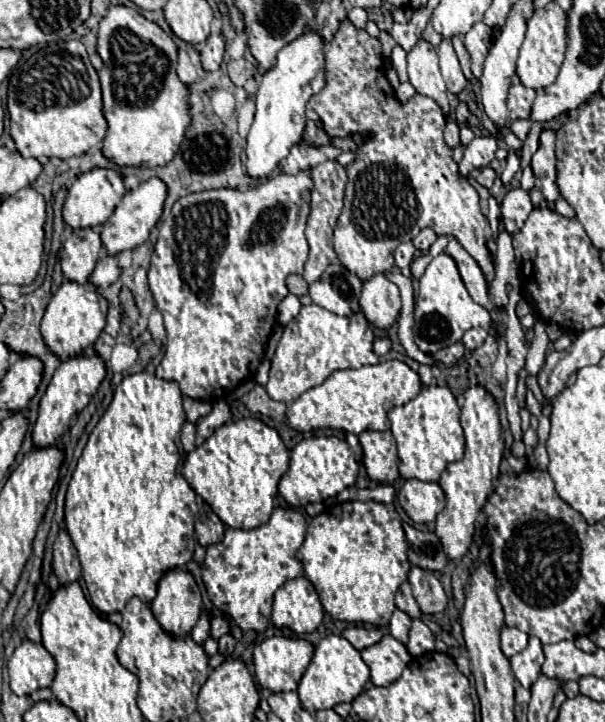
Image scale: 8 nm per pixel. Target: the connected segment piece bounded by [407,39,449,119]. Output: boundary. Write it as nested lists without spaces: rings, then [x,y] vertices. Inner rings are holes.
[[[419,39],[419,43],[407,53],[407,63],[409,63],[409,81],[415,87],[415,91],[433,97],[443,109],[445,117],[449,119],[447,87],[439,71],[435,47],[431,47],[431,43],[427,43],[425,39]]]

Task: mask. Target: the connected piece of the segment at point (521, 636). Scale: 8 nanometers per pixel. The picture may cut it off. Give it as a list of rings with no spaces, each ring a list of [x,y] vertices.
[[[503,627],[501,629],[501,651],[505,653],[505,657],[513,657],[515,653],[527,647],[527,639],[529,639],[527,633],[515,627]]]

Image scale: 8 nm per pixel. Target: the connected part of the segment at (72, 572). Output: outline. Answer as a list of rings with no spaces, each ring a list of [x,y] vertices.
[[[61,527],[61,531],[55,537],[53,569],[55,569],[55,575],[59,577],[61,585],[67,585],[71,581],[79,581],[79,577],[81,577],[81,565],[77,559],[77,551],[75,551],[65,527]]]

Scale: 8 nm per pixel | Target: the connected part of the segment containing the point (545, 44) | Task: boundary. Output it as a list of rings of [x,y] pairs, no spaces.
[[[547,3],[543,9],[537,9],[527,23],[527,35],[517,59],[517,75],[525,87],[535,91],[551,85],[559,73],[559,67],[565,59],[567,49],[567,13],[555,3]]]

